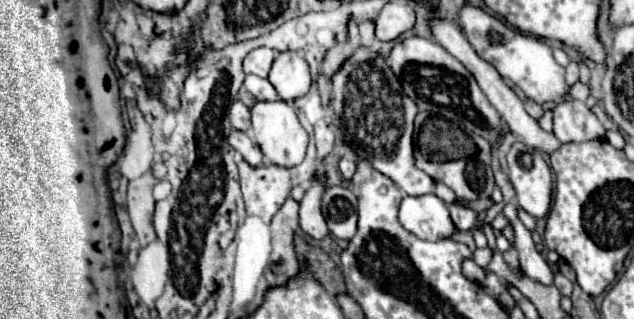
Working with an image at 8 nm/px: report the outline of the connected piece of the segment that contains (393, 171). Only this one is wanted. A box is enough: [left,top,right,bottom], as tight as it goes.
[332,46,456,204]

